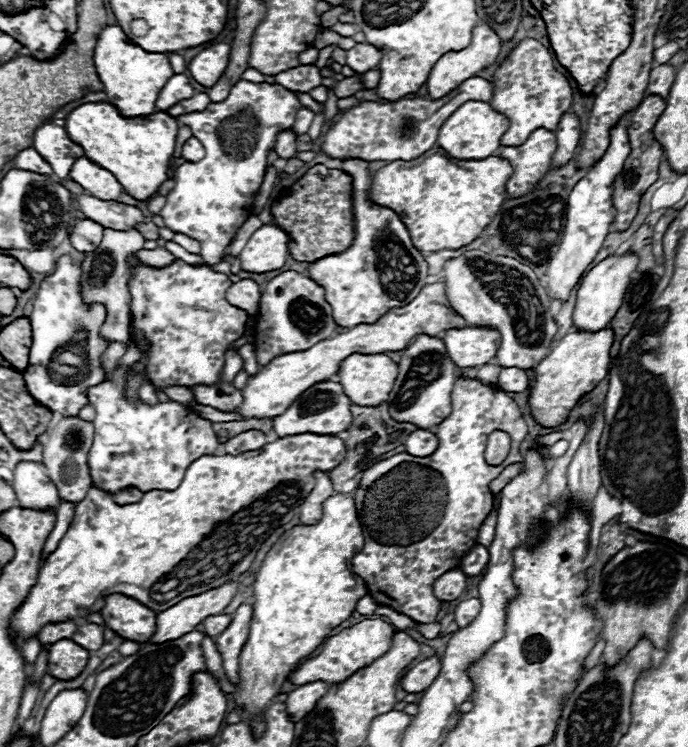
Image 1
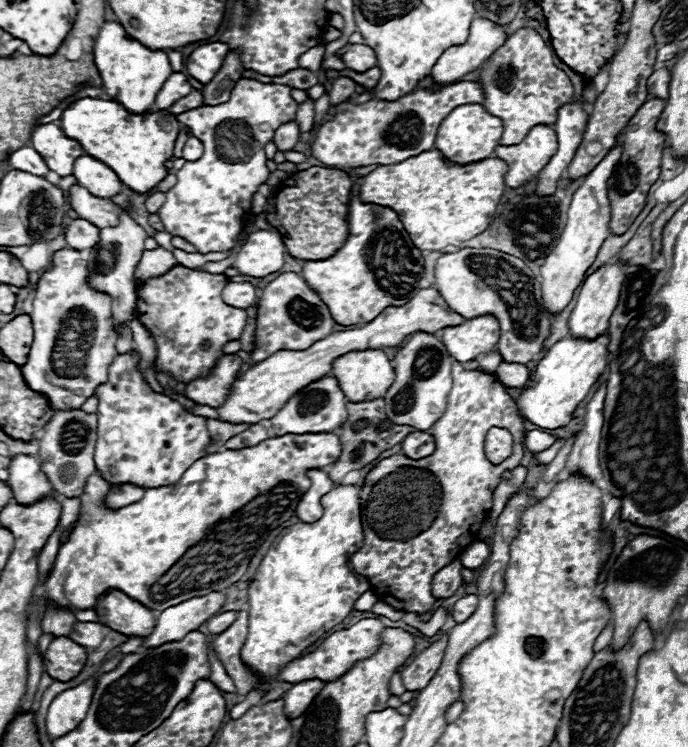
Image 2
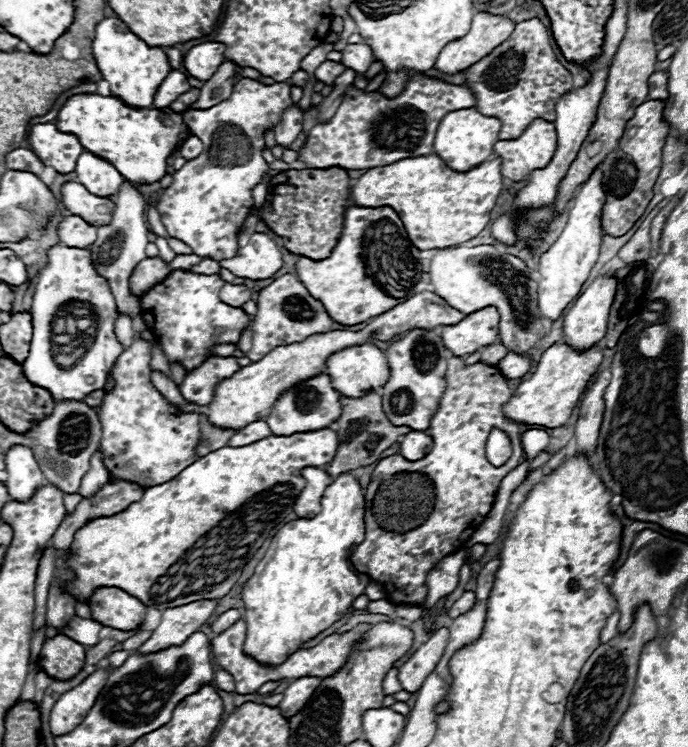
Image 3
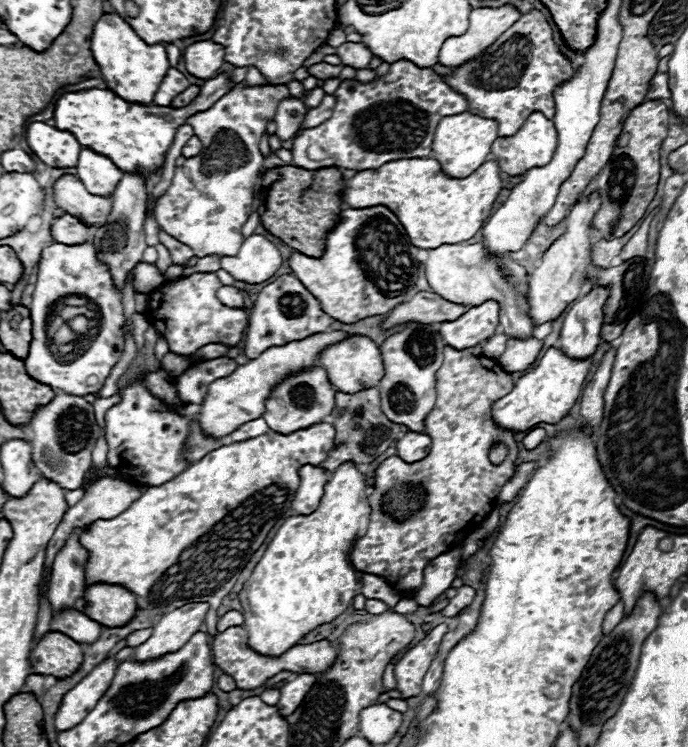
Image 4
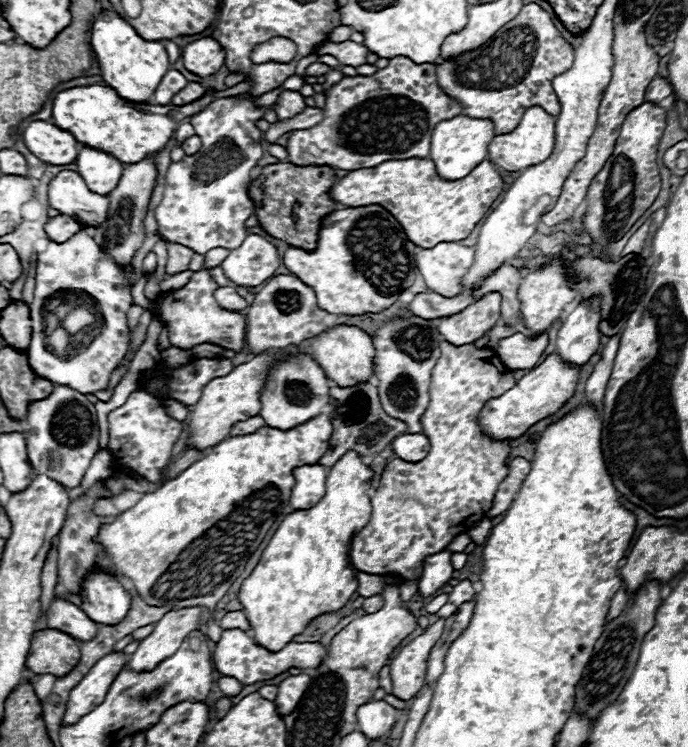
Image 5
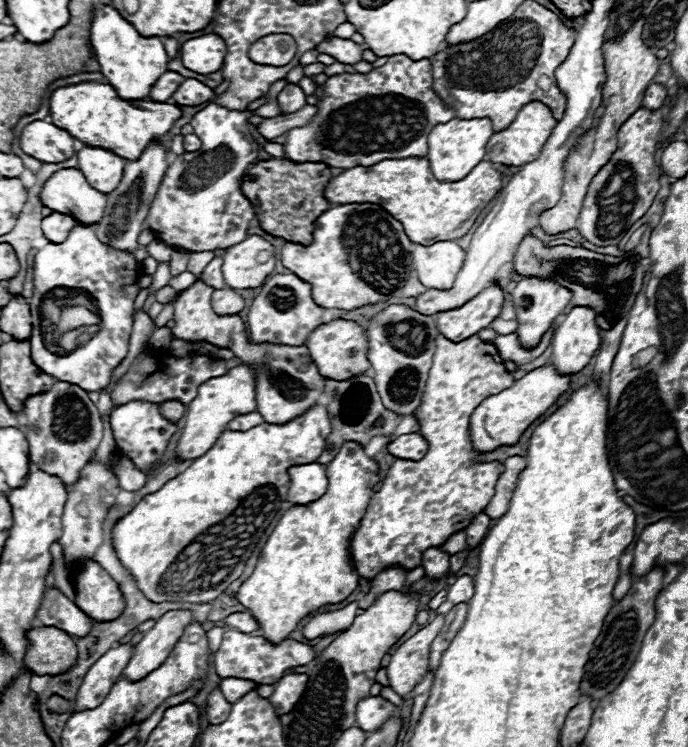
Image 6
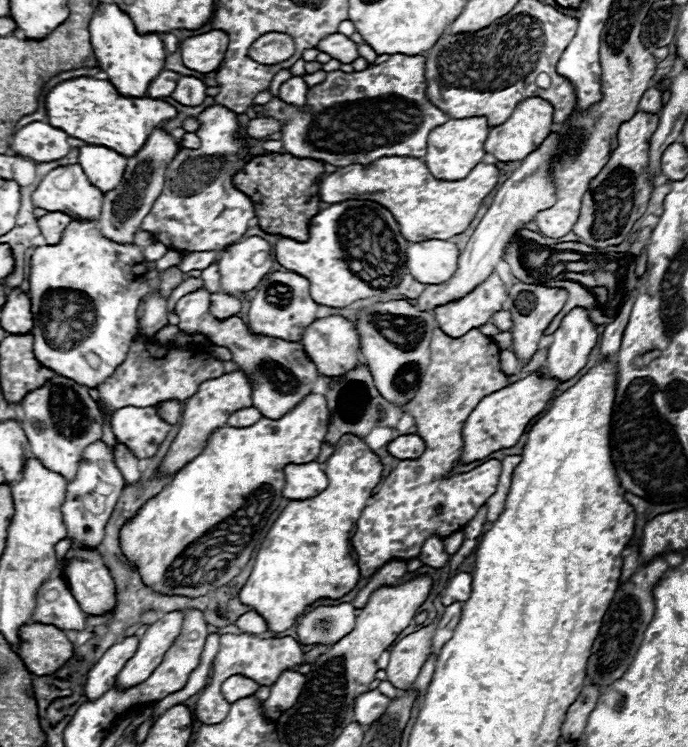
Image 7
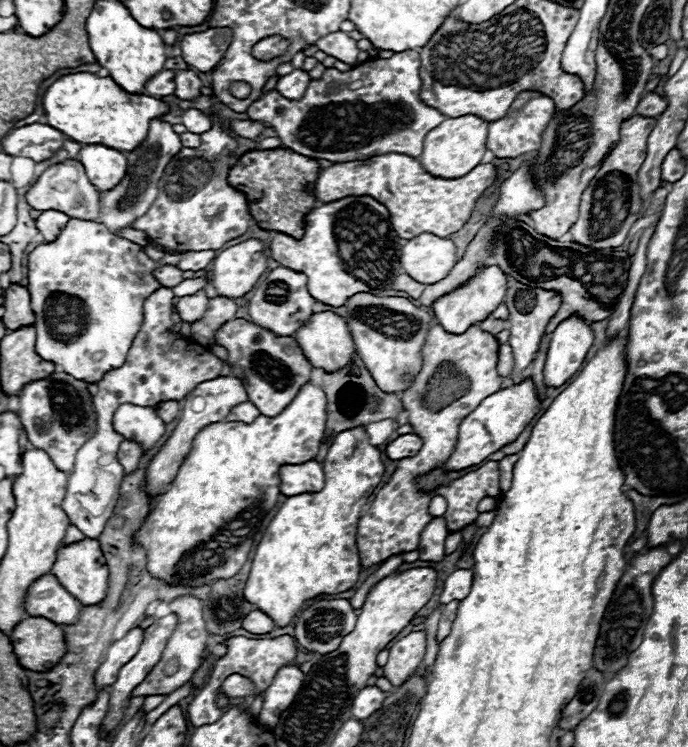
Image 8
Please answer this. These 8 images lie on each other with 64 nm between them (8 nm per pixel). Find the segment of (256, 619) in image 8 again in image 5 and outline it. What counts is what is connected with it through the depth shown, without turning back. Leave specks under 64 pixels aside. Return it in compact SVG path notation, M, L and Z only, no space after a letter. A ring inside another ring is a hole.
M238 610L238 612L228 612L218 624L220 624L222 630L226 630L226 628L240 628L240 630L244 630L244 632L250 630L250 624L248 624L246 614L244 614L242 610Z

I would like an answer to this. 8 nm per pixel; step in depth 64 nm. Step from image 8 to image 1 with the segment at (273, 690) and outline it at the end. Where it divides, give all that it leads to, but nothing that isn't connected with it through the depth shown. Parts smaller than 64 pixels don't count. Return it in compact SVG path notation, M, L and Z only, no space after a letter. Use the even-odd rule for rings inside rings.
M310 682L310 684L298 686L296 690L292 690L286 700L286 710L292 722L300 722L304 716L308 716L318 704L318 700L324 698L328 688L330 684L326 682Z

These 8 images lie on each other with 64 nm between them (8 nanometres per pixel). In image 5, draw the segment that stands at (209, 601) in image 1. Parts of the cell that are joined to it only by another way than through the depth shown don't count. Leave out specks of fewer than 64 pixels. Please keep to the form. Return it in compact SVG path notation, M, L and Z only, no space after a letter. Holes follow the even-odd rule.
M188 606L166 612L156 624L154 632L138 644L138 650L130 656L128 666L132 670L152 670L156 662L172 656L184 638L200 628L200 614L204 606Z

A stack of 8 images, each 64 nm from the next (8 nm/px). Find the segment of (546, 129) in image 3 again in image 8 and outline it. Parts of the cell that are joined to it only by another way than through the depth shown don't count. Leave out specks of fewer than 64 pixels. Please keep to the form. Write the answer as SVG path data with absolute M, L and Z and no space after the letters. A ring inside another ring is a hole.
M524 92L512 102L508 114L502 120L488 124L486 148L494 152L496 158L518 158L522 154L534 152L542 146L542 132L554 114L554 102L540 92Z

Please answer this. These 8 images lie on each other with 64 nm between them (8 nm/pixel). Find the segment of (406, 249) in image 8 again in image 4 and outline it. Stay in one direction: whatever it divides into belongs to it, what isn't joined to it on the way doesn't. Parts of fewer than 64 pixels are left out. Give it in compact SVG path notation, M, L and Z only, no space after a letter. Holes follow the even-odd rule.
M444 244L434 250L418 248L416 260L424 263L426 278L432 292L440 294L448 302L462 304L466 308L480 306L488 300L496 300L500 306L502 332L508 338L532 338L536 324L530 318L528 272L516 260L512 260L510 256L492 256L482 244Z

